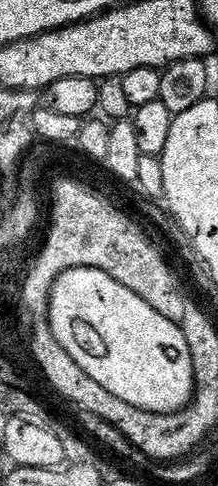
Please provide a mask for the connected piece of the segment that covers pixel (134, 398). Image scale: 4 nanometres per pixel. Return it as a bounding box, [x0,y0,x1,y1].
[48,266,194,414]

